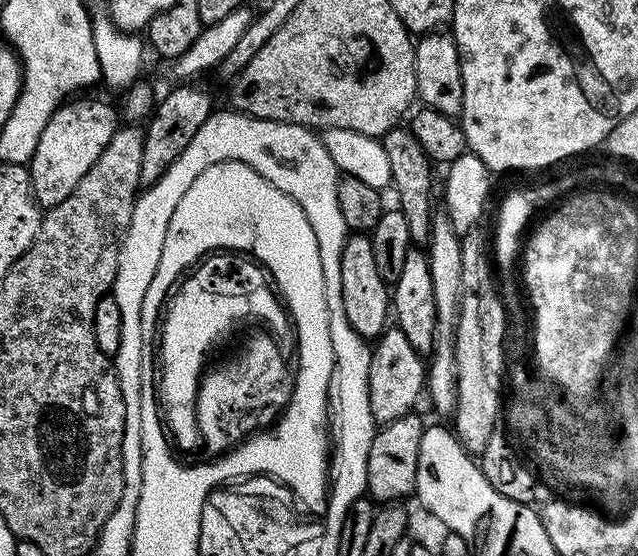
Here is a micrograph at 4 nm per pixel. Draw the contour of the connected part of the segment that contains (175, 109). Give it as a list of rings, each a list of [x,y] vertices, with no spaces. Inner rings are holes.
[[[183,81],[175,87],[167,96],[160,98],[155,105],[155,111],[147,120],[144,131],[144,145],[142,146],[141,173],[139,181],[143,187],[151,187],[159,180],[161,173],[185,153],[189,141],[193,141],[193,133],[205,125],[205,121],[213,114],[211,107],[211,95],[203,87],[198,87],[198,82]]]

